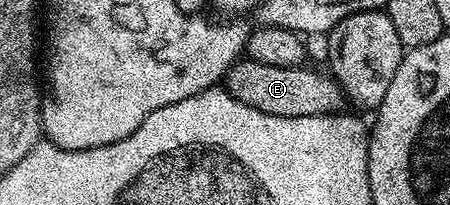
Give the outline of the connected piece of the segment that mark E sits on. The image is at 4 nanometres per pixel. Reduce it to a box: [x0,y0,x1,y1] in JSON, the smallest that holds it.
[225,59,345,117]

